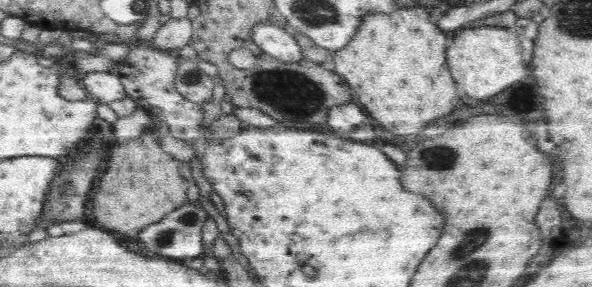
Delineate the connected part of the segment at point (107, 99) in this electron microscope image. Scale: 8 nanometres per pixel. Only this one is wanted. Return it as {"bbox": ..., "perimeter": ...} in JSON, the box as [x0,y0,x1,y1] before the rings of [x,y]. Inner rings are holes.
{"bbox":[80,71,126,104],"perimeter":[[[95,71],[85,73],[80,81],[97,103],[108,104],[126,96],[125,88],[119,80],[119,76],[113,72]]]}

